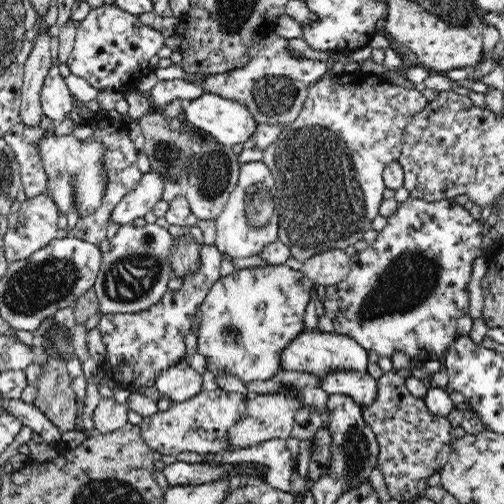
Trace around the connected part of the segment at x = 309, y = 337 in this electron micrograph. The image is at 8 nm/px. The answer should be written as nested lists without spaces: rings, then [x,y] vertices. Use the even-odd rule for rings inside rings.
[[[304,328],[296,336],[297,338],[293,339],[278,356],[280,368],[284,371],[304,371],[320,377],[328,370],[356,370],[356,372],[366,370],[368,352],[349,336],[336,334],[330,330],[322,331],[318,328]]]

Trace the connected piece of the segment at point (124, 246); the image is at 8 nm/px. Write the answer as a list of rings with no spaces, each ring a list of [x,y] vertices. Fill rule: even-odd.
[[[146,223],[142,227],[122,225],[109,245],[110,249],[102,255],[93,284],[99,300],[99,315],[135,313],[156,304],[168,291],[166,284],[172,278],[168,261],[172,236],[168,230],[156,223]]]

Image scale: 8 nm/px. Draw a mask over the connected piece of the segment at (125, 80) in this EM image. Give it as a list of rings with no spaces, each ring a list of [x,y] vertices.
[[[104,3],[91,9],[80,21],[67,66],[72,75],[88,81],[99,92],[106,89],[119,93],[132,91],[151,73],[150,61],[164,48],[165,39],[160,30],[143,24],[138,15]]]

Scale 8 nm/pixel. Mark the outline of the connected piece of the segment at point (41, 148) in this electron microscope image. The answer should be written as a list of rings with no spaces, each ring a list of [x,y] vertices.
[[[45,135],[38,144],[36,151],[40,155],[40,163],[44,167],[44,174],[48,175],[48,184],[45,196],[59,209],[59,214],[67,214],[76,207],[78,218],[99,210],[104,200],[107,185],[107,166],[105,166],[105,144],[94,139],[94,136],[81,141],[73,136]]]

